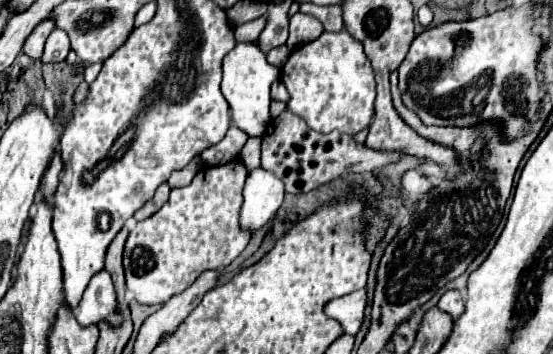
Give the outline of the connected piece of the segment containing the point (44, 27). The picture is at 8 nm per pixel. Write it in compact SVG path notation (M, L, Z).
M46 17L46 19L42 19L42 21L40 21L40 23L34 27L34 31L28 35L28 39L24 41L24 49L22 49L22 51L24 51L26 55L34 57L34 59L42 57L44 41L46 41L48 33L50 33L54 27L56 27L54 17Z

